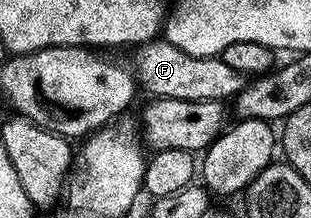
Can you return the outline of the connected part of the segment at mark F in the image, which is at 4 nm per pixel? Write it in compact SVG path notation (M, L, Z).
M164 39L148 41L136 53L133 64L136 82L154 98L187 99L189 102L227 101L240 94L249 82L244 73L232 70L218 56L191 57Z

